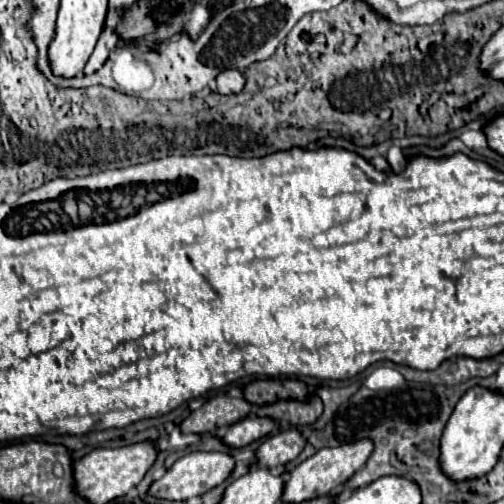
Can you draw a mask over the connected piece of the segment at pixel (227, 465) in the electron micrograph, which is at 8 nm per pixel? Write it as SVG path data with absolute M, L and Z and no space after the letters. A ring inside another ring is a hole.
M194 451L184 457L180 457L166 473L162 479L154 481L148 489L148 495L158 497L158 499L168 499L168 501L186 501L192 497L198 497L212 487L220 485L226 481L226 477L234 469L234 459L228 453L206 453L206 451Z

